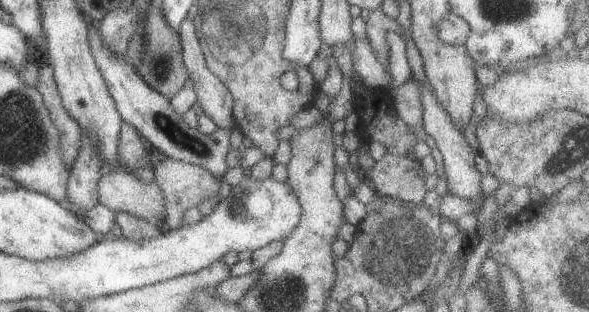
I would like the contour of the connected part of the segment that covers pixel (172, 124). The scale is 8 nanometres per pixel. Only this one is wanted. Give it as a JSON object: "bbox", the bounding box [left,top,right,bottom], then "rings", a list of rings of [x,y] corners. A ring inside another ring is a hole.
{"bbox":[87,21,230,181],"rings":[[[89,21],[87,25],[89,26],[87,37],[91,55],[96,68],[101,72],[108,94],[114,103],[122,124],[129,124],[139,136],[146,138],[156,150],[160,150],[168,159],[198,165],[215,179],[223,181],[223,174],[227,169],[225,154],[230,150],[230,130],[216,127],[214,132],[203,135],[195,128],[189,127],[184,119],[170,108],[168,99],[159,92],[152,90],[139,77],[132,64],[124,57],[112,54],[102,48],[96,24]]]}

